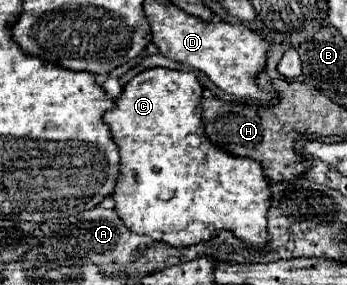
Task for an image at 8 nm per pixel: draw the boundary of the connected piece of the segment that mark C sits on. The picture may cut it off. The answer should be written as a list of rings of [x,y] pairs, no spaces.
[[[167,68],[145,70],[125,86],[123,94],[115,100],[115,108],[105,114],[105,122],[109,124],[121,154],[121,174],[113,192],[115,210],[131,232],[151,236],[153,240],[167,242],[171,246],[191,246],[203,240],[211,240],[219,230],[229,230],[245,244],[261,248],[269,242],[269,180],[263,174],[261,164],[255,160],[235,158],[211,144],[211,140],[205,136],[205,126],[201,120],[201,96],[203,86],[195,72]]]

